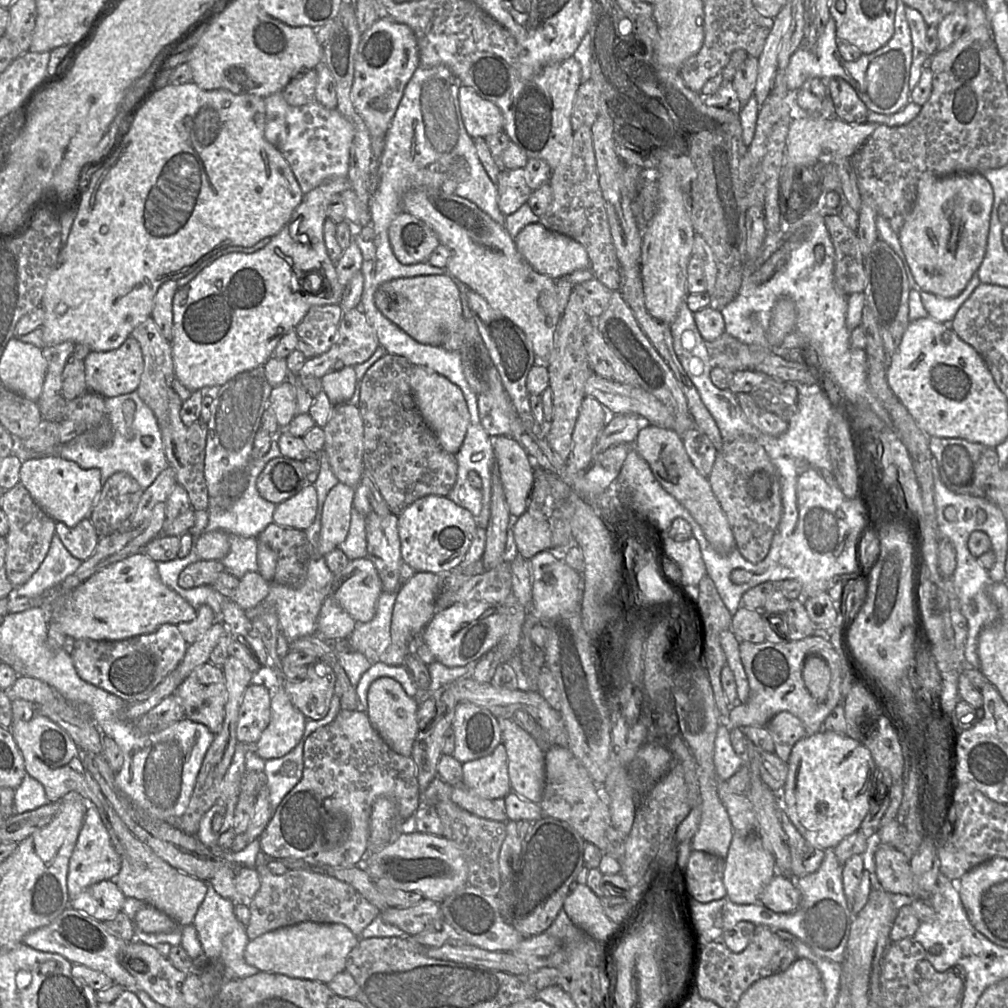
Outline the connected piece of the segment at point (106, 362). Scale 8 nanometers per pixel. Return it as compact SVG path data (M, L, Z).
M129 336L117 349L98 352L91 351L84 359L86 384L88 391L99 394L104 398L116 397L135 392L139 386L144 360L139 342Z

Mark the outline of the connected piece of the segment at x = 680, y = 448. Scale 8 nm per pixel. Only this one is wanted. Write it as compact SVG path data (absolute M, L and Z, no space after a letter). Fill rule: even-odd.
M643 422L634 442L637 453L649 464L661 486L684 506L700 525L710 545L720 554L729 554L736 549L736 541L708 477L702 476L692 464L682 437L672 429Z

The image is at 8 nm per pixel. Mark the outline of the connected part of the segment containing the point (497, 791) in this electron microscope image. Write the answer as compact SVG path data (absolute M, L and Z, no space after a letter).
M500 743L488 756L462 763L463 784L485 799L504 799L512 790L507 751Z

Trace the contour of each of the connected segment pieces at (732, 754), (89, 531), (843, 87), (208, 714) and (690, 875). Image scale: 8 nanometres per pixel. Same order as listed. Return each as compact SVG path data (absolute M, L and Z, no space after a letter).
M720 724L714 742L714 764L718 781L727 781L745 764L745 758L739 756L731 745L729 731L727 724Z
M89 517L80 521L75 527L56 522L55 530L68 552L82 562L94 553L100 539Z
M834 77L826 80L826 85L837 118L847 123L867 122L869 110L847 81Z
M210 662L195 668L174 693L185 718L205 725L214 735L222 728L227 701L221 667Z
M692 850L685 871L694 900L708 903L726 897L724 868L725 859L704 851Z

